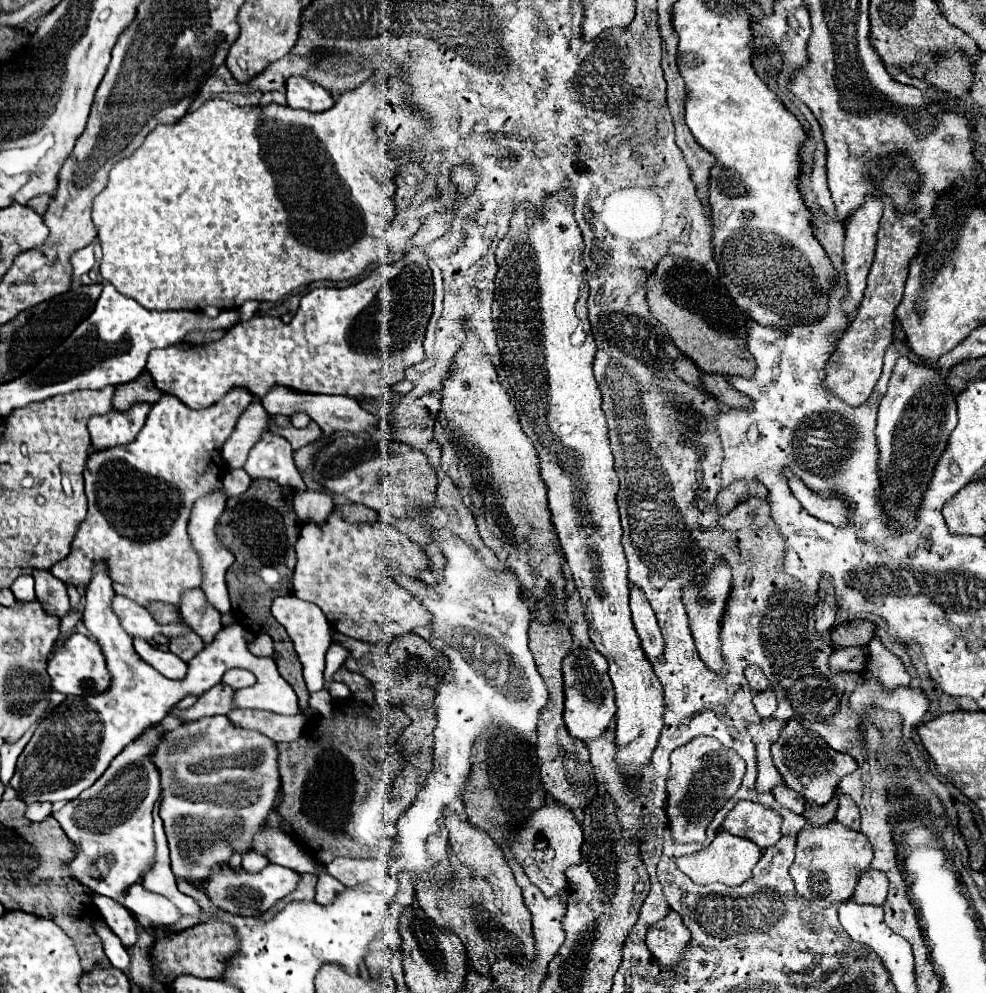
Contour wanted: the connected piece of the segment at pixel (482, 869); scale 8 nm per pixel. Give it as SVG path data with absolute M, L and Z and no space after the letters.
M444 812L446 826L450 830L450 864L454 868L454 884L448 890L440 890L434 884L418 882L416 898L426 916L442 930L454 932L468 954L472 968L486 976L494 962L512 960L518 966L528 966L536 958L532 916L522 902L522 890L518 888L514 874L504 858L502 850L486 832L464 822L454 812Z

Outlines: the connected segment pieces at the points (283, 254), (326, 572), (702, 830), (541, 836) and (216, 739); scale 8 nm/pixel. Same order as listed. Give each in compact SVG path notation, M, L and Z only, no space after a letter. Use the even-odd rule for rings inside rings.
M380 66L364 84L360 84L358 88L350 90L350 92L342 92L340 98L336 100L336 104L330 108L330 110L324 110L324 112L306 112L306 110L294 110L294 108L288 108L288 106L280 106L280 104L268 104L268 106L236 106L232 102L226 102L222 98L212 98L212 100L206 100L198 110L194 112L188 112L186 116L182 116L178 122L174 124L162 124L158 128L154 128L154 132L150 132L150 136L144 140L144 144L138 148L138 152L134 152L132 156L128 156L126 160L118 162L112 170L110 170L110 180L108 180L108 186L94 198L94 210L92 210L92 218L94 218L94 226L98 230L98 240L100 240L100 246L102 246L102 262L100 262L100 274L106 282L110 282L120 294L128 296L128 298L134 298L138 304L142 304L144 308L148 310L204 310L206 306L216 306L220 310L232 310L232 308L238 308L242 306L242 302L246 300L270 300L270 302L276 302L280 298L284 298L288 292L296 290L298 286L306 286L310 282L316 282L316 280L350 280L350 278L356 278L360 276L368 264L358 264L358 260L370 260L370 262L376 262L378 260L378 248L376 248L376 242L386 242L386 228L394 220L396 216L396 206L394 204L394 195L396 192L395 177L396 172L399 169L390 169L391 162L388 149L383 144L378 142L376 138L376 110L384 104L384 98L382 98L382 86L386 82L386 78L390 76L388 72L388 66Z
M334 510L330 518L324 522L306 523L302 526L300 538L296 542L296 554L298 554L298 564L294 570L294 594L300 600L316 604L336 632L348 638L374 644L378 648L386 648L394 638L404 636L418 626L432 624L432 614L416 598L412 598L408 590L396 584L390 572L390 570L418 570L420 576L422 570L428 570L426 562L430 560L420 544L412 542L406 534L402 534L394 526L382 520L352 524L344 520L340 512Z
M698 736L676 748L670 756L672 768L668 774L668 820L676 842L702 842L714 814L736 794L744 778L744 764L736 752L722 748L718 740Z
M550 800L522 828L514 830L514 836L510 838L510 850L516 862L524 868L530 882L536 884L544 892L544 896L552 898L568 888L564 872L570 866L582 862L582 842L584 836L576 818L570 816L570 812L562 808L562 804L554 804L554 800Z
M226 716L200 718L196 722L182 724L182 728L178 726L176 730L168 730L158 748L150 754L150 760L160 772L160 818L164 822L172 872L176 878L202 886L216 866L230 862L232 854L246 854L254 850L254 836L260 832L268 812L272 810L281 786L278 748L272 738L256 730L238 728Z

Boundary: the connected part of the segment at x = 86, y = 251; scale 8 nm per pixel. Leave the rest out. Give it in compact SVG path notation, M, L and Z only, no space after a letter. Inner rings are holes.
M94 246L82 248L72 256L72 266L74 266L74 278L80 278L82 274L90 272L94 266Z

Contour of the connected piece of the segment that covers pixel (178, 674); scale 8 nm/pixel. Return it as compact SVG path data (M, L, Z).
M142 638L134 640L134 650L138 652L138 656L150 664L152 668L156 668L162 676L166 678L172 678L172 680L182 680L186 676L186 664L174 656L172 652L166 652L166 650L156 650L152 648L148 642L144 642Z

